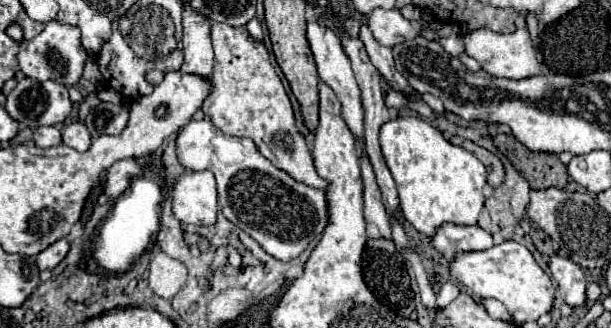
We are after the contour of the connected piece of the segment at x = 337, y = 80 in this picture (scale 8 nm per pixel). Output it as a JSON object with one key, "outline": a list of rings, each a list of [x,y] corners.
{"outline":[[[309,21],[309,23],[307,23],[307,39],[309,39],[311,51],[313,51],[313,57],[315,57],[315,63],[317,63],[317,71],[319,71],[321,81],[325,81],[325,83],[335,91],[337,99],[341,101],[341,117],[343,117],[343,121],[347,123],[347,127],[351,129],[351,133],[355,135],[355,139],[363,143],[365,127],[363,127],[361,89],[359,89],[359,85],[357,85],[355,77],[353,77],[351,61],[349,61],[349,57],[343,53],[341,41],[335,37],[335,33],[333,33],[331,29],[323,29],[317,21]]]}

